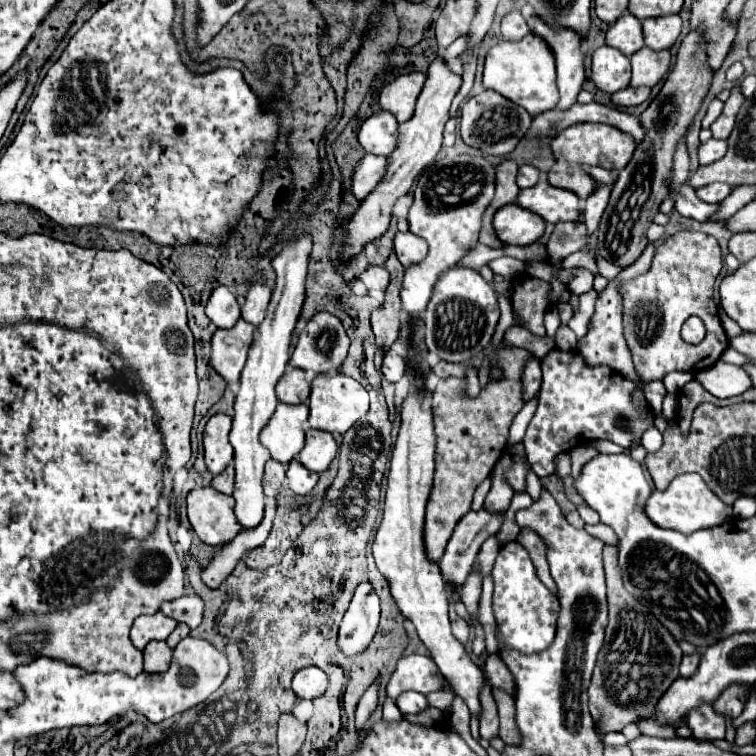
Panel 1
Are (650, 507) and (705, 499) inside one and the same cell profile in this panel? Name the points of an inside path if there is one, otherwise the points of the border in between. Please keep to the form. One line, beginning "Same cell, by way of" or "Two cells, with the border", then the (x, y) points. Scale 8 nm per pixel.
Same cell, by way of (659, 498), (694, 499)

